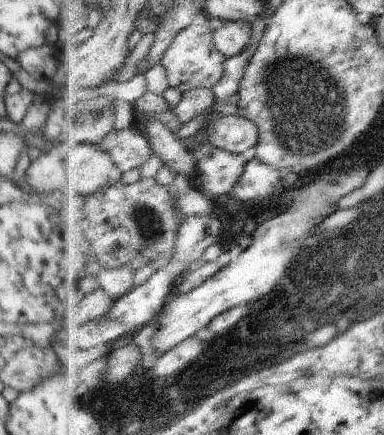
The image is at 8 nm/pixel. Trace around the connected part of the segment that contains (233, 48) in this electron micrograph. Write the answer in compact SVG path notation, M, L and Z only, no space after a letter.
M225 21L221 27L218 26L215 34L215 41L220 52L223 52L229 59L231 59L232 57L241 55L250 48L254 35L252 23L244 21Z

